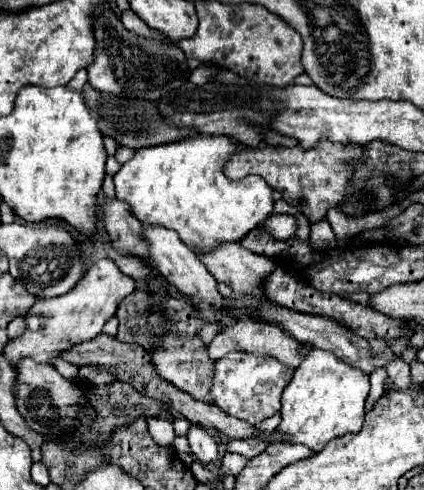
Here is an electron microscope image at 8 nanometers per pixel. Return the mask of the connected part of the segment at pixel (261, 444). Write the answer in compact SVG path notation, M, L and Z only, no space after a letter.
M232 439L226 443L226 451L230 453L240 453L248 459L260 455L264 449L268 447L268 441L262 441L262 439L252 439L252 441L238 441L238 439Z

